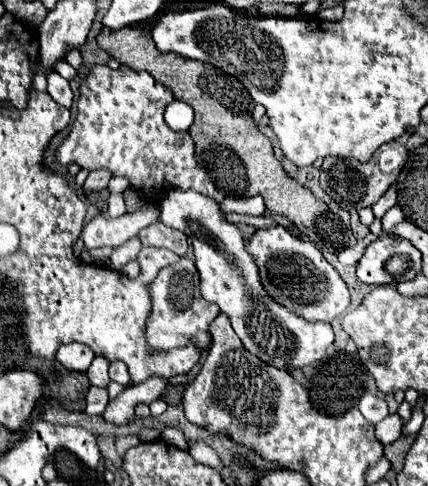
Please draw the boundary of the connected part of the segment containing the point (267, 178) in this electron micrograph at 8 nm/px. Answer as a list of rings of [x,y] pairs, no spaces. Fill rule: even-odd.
[[[125,26],[121,30],[103,28],[97,36],[97,44],[119,64],[129,66],[131,70],[147,70],[157,82],[171,88],[177,100],[193,106],[195,120],[189,128],[189,134],[195,140],[197,162],[203,162],[213,184],[229,198],[247,198],[261,194],[269,212],[285,216],[293,222],[303,236],[307,236],[319,250],[341,252],[347,248],[351,238],[351,228],[339,216],[335,216],[325,202],[321,202],[309,188],[291,180],[281,162],[273,154],[271,140],[257,130],[253,122],[255,102],[249,98],[247,88],[233,76],[227,76],[223,70],[215,70],[211,64],[201,64],[197,60],[183,58],[179,54],[163,54],[157,50],[149,34],[143,34],[141,28]]]

